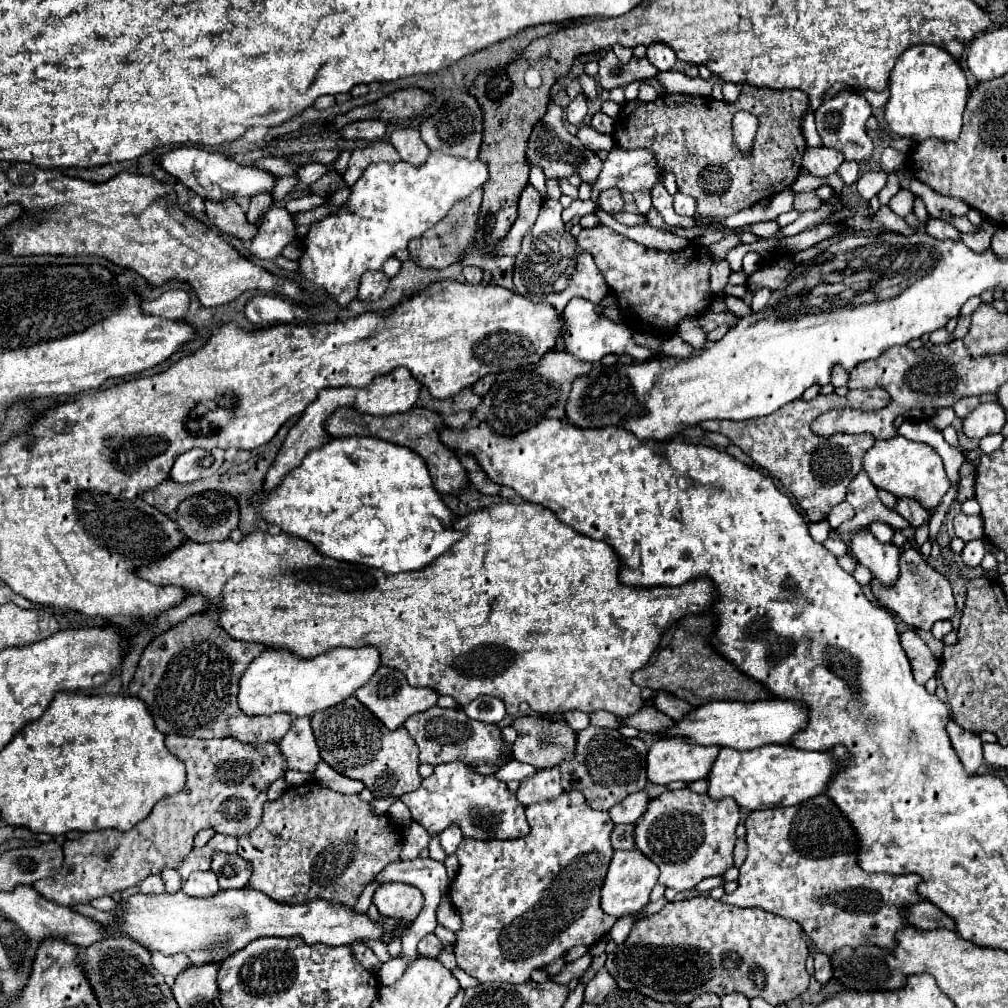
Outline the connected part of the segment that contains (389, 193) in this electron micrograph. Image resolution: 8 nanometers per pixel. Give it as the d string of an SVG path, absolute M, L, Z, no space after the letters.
M440 149L430 151L428 159L422 165L410 165L404 161L370 165L364 171L364 175L356 181L356 185L352 185L352 195L340 209L340 213L328 215L320 223L314 223L310 227L310 233L304 239L306 251L300 259L300 273L310 275L310 281L314 285L328 289L328 293L336 297L336 301L342 307L346 307L356 297L358 281L364 271L380 269L382 263L394 255L394 251L406 249L410 239L420 237L424 235L424 231L434 227L452 209L452 203L456 203L456 199L464 199L464 195L470 195L486 181L488 181L488 165L484 161L454 157Z

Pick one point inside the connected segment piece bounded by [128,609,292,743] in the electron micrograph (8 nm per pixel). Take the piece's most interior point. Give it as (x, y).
(199, 699)

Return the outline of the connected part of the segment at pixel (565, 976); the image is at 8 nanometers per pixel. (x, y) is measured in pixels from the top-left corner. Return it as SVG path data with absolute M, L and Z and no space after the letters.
M586 953L586 955L580 957L578 961L566 963L564 969L562 969L562 973L558 973L558 975L548 975L548 979L554 981L554 983L562 983L562 985L566 985L570 979L574 979L574 977L582 977L582 975L588 971L590 963L592 963L592 955Z

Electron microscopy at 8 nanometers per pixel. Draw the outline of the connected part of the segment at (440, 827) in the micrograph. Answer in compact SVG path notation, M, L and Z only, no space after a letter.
M454 761L434 767L434 773L426 777L418 791L400 797L416 823L420 823L432 837L444 831L448 825L460 827L464 837L470 839L520 839L530 833L530 825L524 815L524 807L504 781L494 775L480 775L472 767Z

